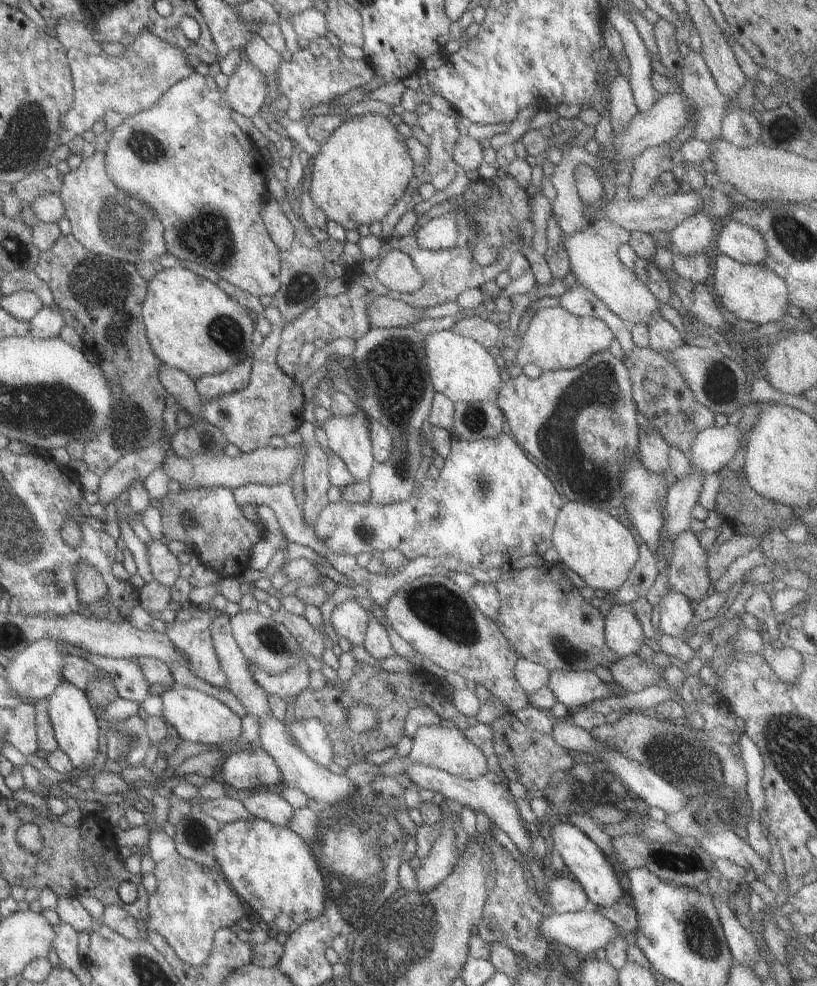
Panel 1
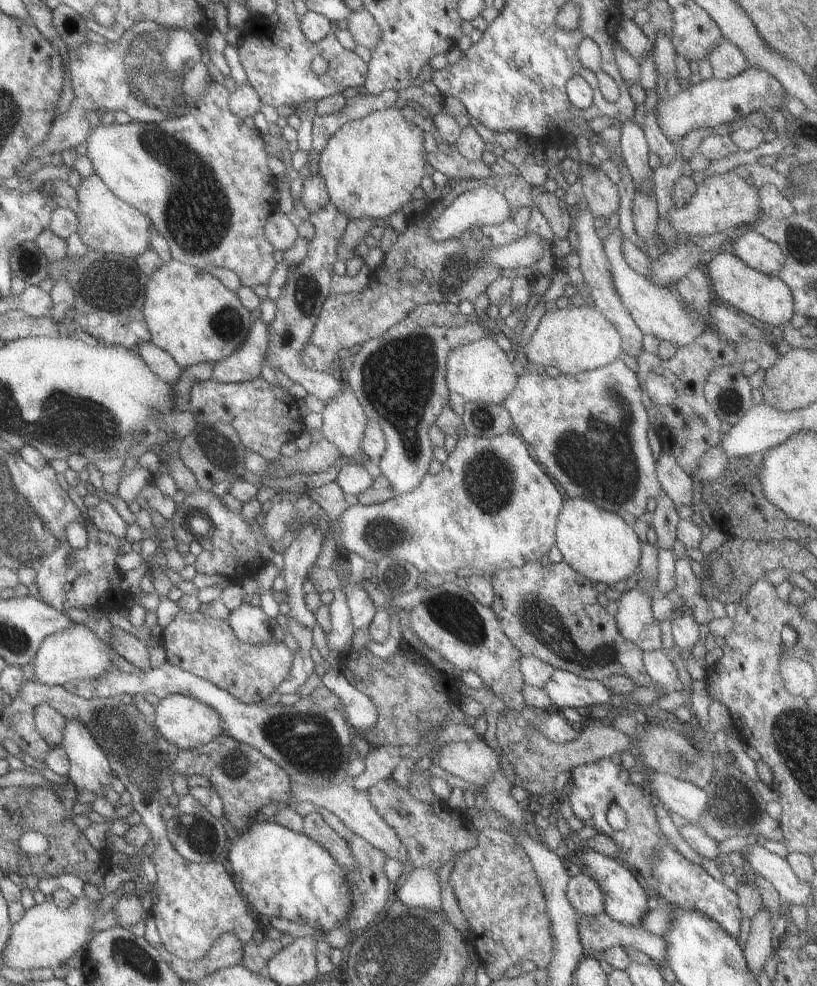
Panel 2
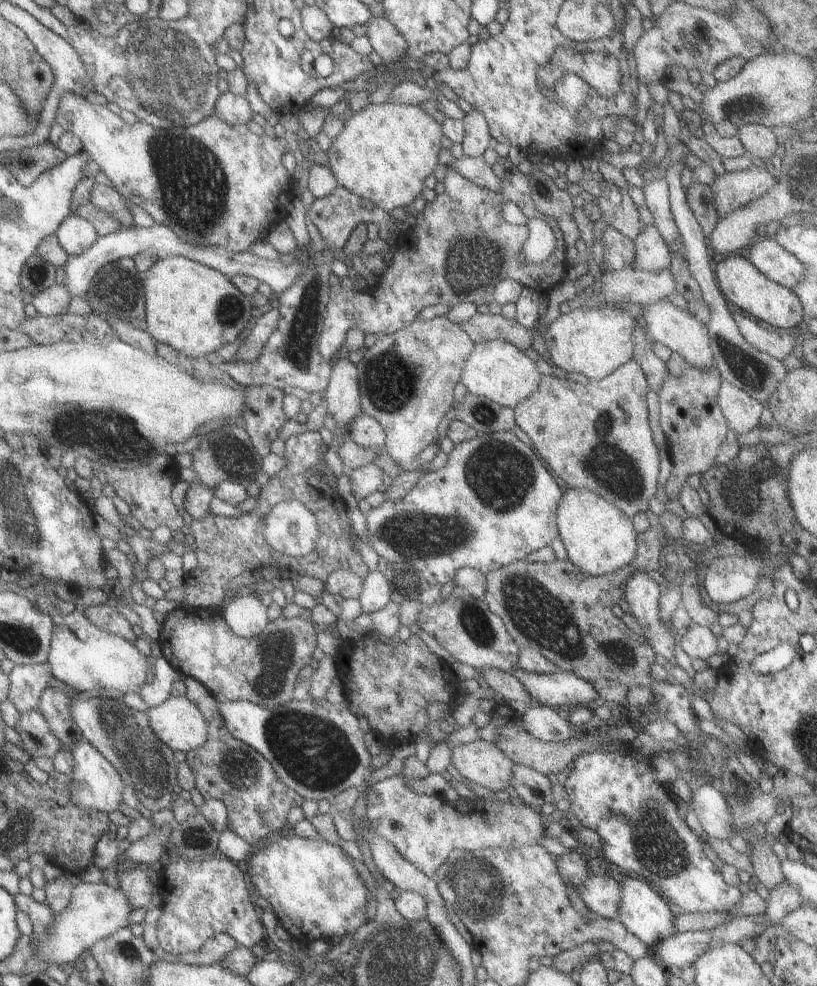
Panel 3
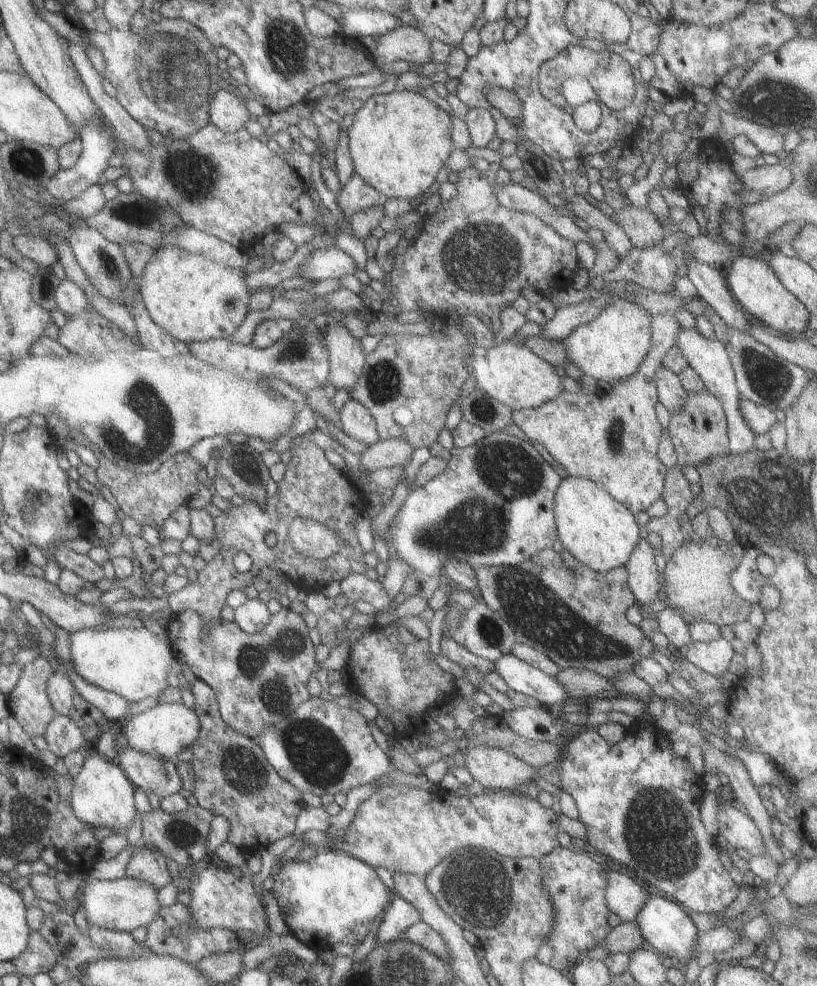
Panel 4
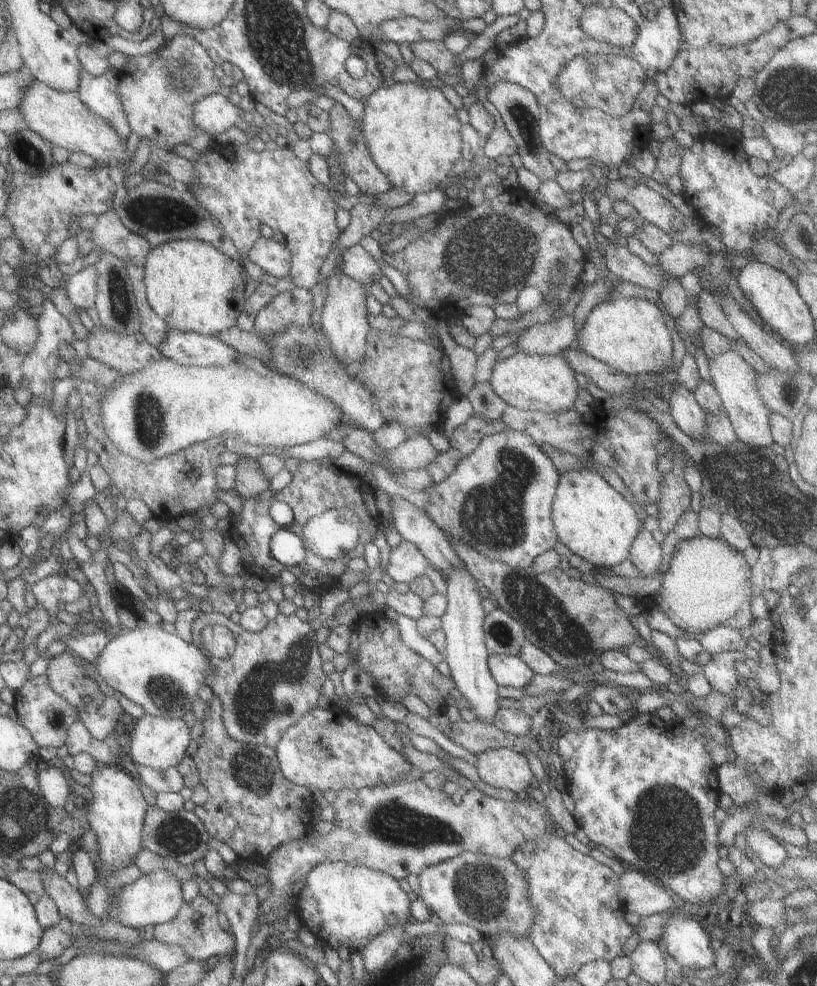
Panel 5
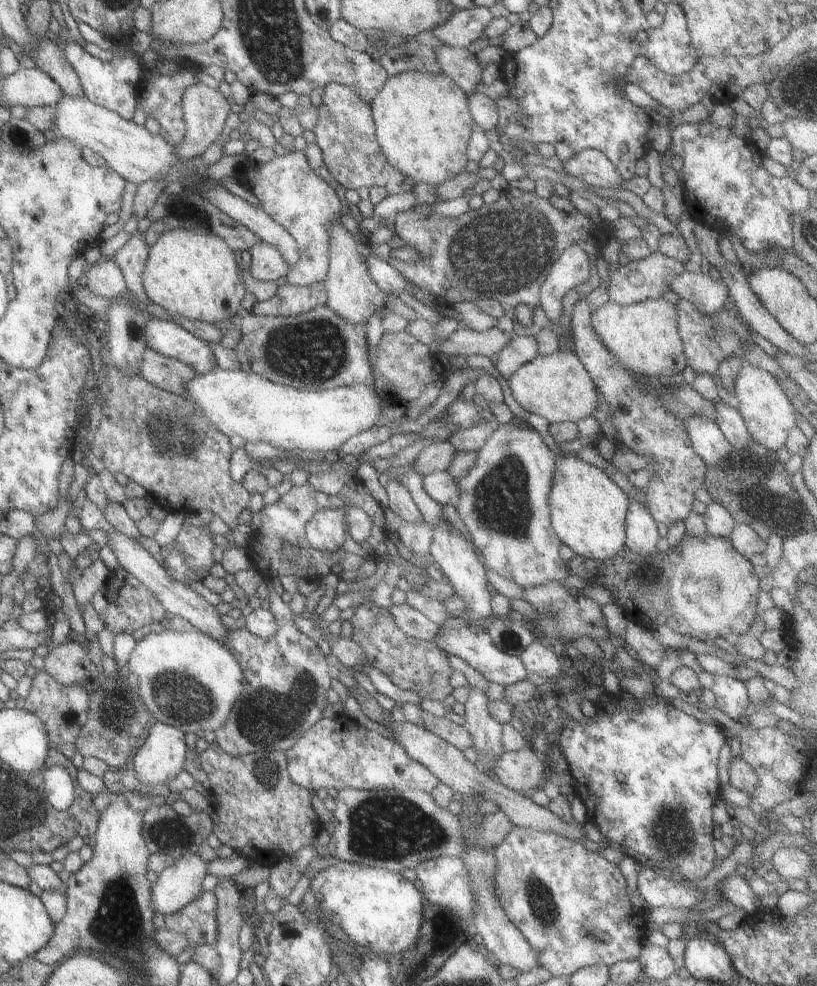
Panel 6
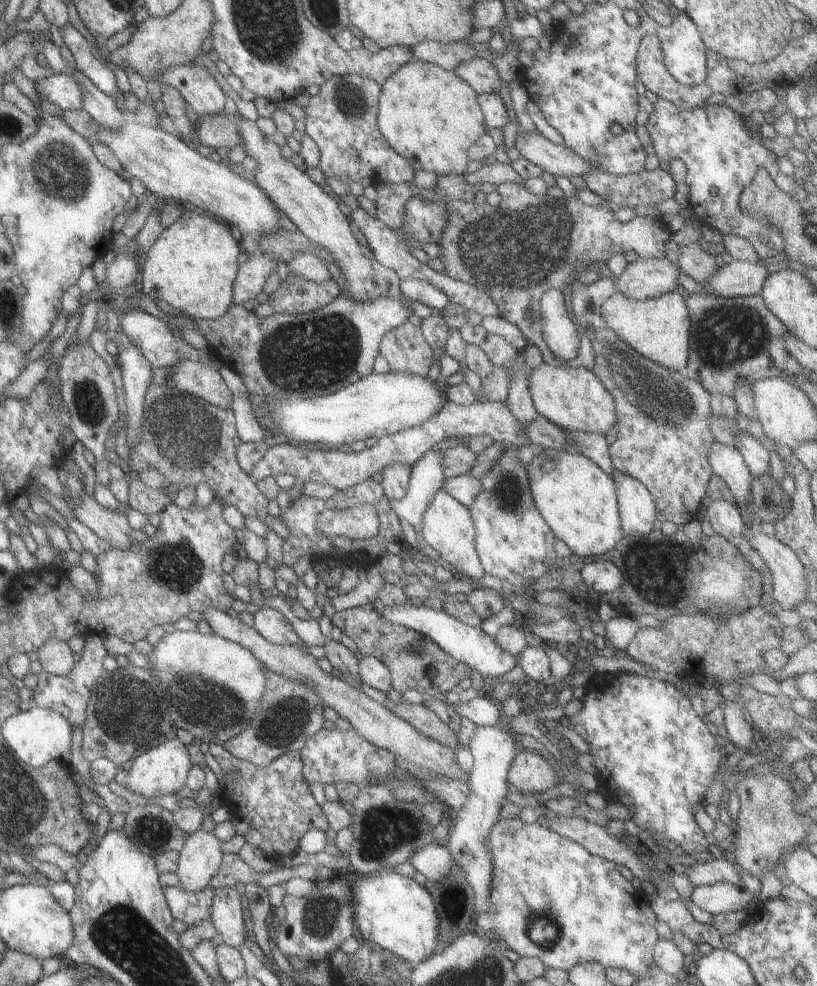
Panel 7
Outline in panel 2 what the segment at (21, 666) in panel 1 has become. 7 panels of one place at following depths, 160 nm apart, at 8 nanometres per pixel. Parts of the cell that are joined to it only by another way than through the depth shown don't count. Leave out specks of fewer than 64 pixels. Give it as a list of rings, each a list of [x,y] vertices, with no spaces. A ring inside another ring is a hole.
[[[69,623],[67,628],[48,634],[41,640],[29,664],[33,666],[35,682],[40,685],[62,685],[71,679],[91,681],[102,674],[118,670],[111,661],[112,651],[107,643],[93,634],[90,625]]]

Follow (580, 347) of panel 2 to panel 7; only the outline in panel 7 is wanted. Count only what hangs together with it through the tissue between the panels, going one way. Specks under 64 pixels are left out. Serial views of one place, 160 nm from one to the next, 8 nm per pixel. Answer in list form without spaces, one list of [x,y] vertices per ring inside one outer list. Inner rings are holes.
[[[676,291],[641,301],[625,298],[623,294],[615,292],[601,304],[599,314],[603,324],[639,356],[665,369],[684,369],[689,347],[689,318],[684,299]]]

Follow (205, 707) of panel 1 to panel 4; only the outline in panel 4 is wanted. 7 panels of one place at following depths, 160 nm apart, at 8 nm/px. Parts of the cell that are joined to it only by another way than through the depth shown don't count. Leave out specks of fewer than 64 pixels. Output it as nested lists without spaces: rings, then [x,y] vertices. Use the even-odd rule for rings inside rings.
[[[156,702],[151,708],[128,716],[122,723],[122,740],[133,750],[151,755],[156,759],[174,761],[177,754],[195,740],[198,733],[198,718],[188,706],[179,703]]]

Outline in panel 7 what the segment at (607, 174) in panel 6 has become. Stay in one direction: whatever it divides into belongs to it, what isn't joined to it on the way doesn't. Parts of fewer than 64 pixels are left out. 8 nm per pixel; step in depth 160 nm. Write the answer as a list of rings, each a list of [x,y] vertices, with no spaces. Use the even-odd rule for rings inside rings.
[[[523,130],[522,133],[516,134],[513,147],[520,157],[555,177],[582,177],[583,174],[595,170],[595,166],[591,166],[587,160],[579,158],[575,152],[563,145],[555,146],[537,131]]]

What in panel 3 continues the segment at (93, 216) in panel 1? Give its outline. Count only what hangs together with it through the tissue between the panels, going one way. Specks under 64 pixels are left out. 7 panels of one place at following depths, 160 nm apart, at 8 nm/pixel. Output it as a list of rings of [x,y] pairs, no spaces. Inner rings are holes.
[[[95,183],[89,191],[89,202],[98,209],[104,210],[108,215],[115,217],[115,220],[122,224],[121,229],[133,225],[129,211],[113,187]]]

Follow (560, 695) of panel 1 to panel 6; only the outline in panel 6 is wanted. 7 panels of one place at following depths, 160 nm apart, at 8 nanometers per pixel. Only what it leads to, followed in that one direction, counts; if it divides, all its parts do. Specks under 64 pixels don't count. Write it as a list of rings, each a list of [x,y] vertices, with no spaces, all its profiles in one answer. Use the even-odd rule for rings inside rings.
[[[463,627],[459,628],[440,628],[435,634],[433,643],[437,648],[446,654],[455,655],[465,661],[472,669],[476,670],[485,680],[501,685],[501,687],[515,684],[525,679],[527,672],[518,657],[504,654],[497,650],[489,640],[487,634],[473,634]]]

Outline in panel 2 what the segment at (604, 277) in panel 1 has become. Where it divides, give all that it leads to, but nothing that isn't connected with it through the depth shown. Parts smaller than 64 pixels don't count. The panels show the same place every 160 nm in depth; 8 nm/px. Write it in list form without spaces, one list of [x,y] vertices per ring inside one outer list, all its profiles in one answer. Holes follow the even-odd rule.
[[[618,228],[609,232],[607,230],[605,233],[609,234],[601,239],[601,244],[610,264],[610,273],[617,296],[643,335],[655,337],[659,341],[670,342],[676,347],[682,347],[688,345],[709,327],[689,317],[689,313],[685,312],[681,305],[682,302],[673,289],[651,284],[647,278],[627,266],[621,256],[621,234]]]

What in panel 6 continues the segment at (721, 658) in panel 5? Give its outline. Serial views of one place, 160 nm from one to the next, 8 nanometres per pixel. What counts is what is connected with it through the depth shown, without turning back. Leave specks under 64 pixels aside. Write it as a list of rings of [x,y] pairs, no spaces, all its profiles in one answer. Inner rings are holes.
[[[713,674],[713,684],[709,688],[715,700],[715,708],[719,709],[728,719],[743,721],[743,710],[747,707],[748,697],[741,681],[729,676]]]

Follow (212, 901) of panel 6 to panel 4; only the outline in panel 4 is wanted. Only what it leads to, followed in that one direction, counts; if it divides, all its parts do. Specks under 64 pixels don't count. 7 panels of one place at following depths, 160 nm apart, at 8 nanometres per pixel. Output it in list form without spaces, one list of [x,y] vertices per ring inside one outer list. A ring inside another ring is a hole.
[[[175,902],[168,907],[161,908],[160,912],[146,926],[147,933],[142,946],[147,947],[153,955],[171,955],[190,965],[213,953],[223,954],[242,949],[241,942],[235,933],[227,929],[189,927],[186,931],[179,931],[180,927],[188,926],[189,918],[189,909],[182,903]],[[176,931],[179,931],[178,935],[176,935]]]

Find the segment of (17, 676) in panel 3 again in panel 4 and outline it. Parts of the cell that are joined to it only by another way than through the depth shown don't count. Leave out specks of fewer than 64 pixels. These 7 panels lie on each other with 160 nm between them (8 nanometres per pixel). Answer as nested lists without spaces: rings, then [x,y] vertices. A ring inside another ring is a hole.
[[[46,655],[35,657],[30,663],[22,666],[16,685],[5,695],[6,708],[29,738],[42,736],[45,727],[57,715],[46,695],[46,680],[52,669]]]

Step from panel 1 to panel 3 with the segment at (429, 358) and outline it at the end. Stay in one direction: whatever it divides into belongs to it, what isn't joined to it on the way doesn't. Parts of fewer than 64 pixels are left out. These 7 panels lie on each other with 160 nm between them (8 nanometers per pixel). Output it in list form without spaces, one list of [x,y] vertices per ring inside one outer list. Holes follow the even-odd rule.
[[[493,339],[474,343],[472,351],[463,363],[459,382],[465,386],[467,392],[512,409],[538,389],[542,376],[535,367],[535,361],[524,355],[523,351],[508,342]]]

